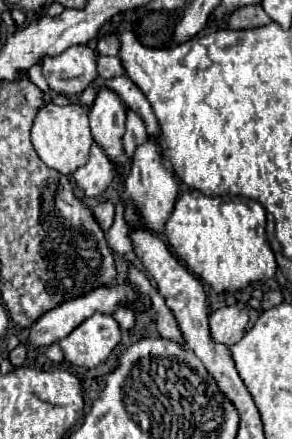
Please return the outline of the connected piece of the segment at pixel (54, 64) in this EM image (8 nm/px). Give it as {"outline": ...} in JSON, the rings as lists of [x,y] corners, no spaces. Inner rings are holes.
{"outline":[[[71,46],[55,58],[45,58],[41,68],[49,88],[69,98],[77,98],[97,78],[95,52],[89,46]]]}

